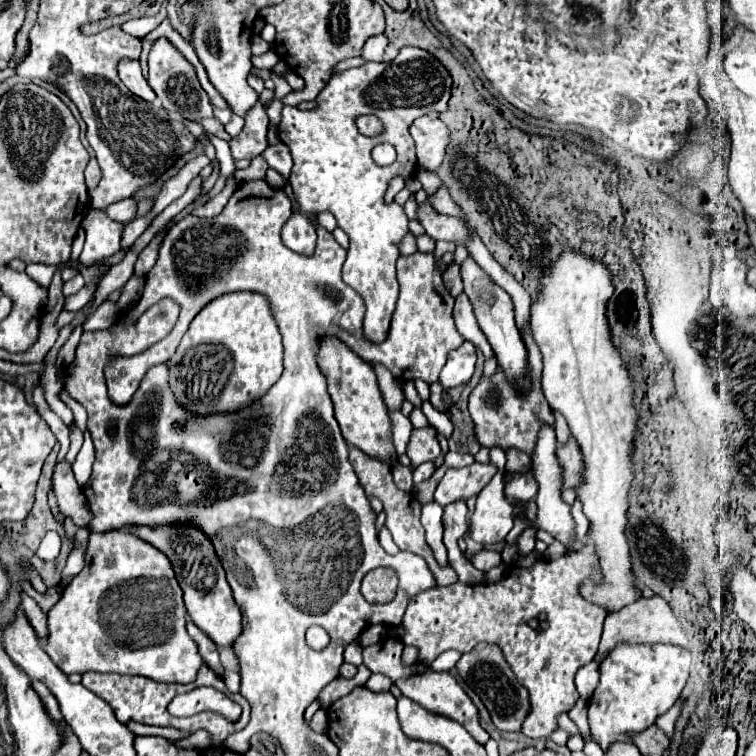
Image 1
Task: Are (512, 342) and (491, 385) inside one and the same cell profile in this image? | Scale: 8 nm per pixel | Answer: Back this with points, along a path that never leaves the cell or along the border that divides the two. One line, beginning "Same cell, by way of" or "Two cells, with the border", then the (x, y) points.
Two cells, with the border (499, 365), (505, 369), (509, 381), (517, 385), (521, 393), (526, 393), (528, 389), (527, 350), (526, 346), (524, 346), (520, 330)

